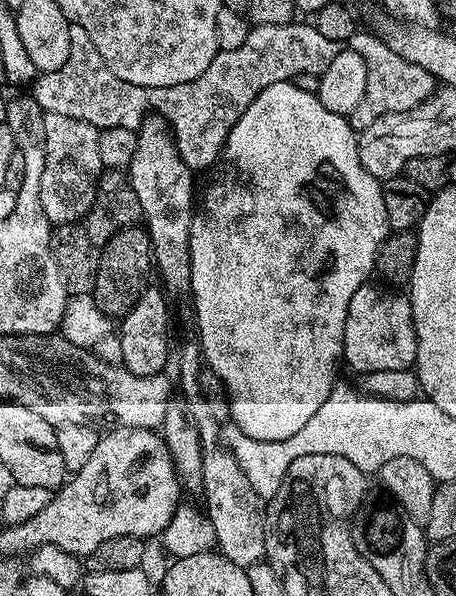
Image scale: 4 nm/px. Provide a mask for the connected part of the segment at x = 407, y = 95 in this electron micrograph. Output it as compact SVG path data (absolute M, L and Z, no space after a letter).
M357 32L350 41L350 49L366 60L366 96L350 116L352 127L358 132L370 128L374 120L413 110L434 92L434 79L430 72L418 68L418 64L410 64L410 60L402 60L402 56L391 50L383 38L372 34Z

